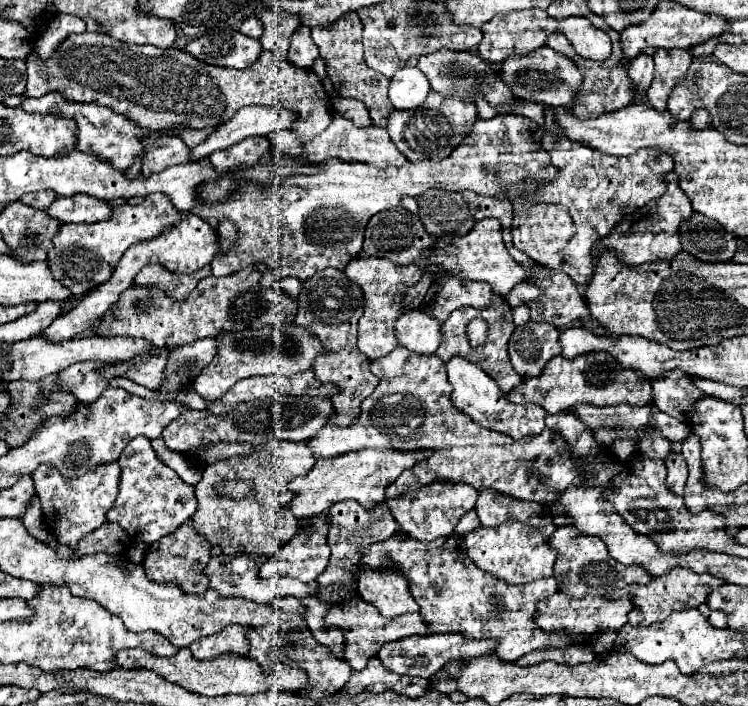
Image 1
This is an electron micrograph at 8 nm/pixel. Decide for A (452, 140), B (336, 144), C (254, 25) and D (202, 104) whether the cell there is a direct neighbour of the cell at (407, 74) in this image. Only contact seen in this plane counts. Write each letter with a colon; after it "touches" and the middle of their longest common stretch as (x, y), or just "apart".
A: touches (417, 107)
B: apart
C: apart
D: apart

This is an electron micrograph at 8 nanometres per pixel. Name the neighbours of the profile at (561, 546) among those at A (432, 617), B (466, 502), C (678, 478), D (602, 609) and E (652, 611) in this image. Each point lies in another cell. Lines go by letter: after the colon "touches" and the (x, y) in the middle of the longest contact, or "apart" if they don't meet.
A: touches (556, 582)
B: apart
C: apart
D: touches (584, 596)
E: touches (641, 584)

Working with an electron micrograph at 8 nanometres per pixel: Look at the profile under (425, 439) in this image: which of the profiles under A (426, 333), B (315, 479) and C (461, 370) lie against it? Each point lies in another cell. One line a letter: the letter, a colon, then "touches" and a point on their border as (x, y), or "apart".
A: touches (414, 352)
B: touches (383, 447)
C: touches (479, 422)

